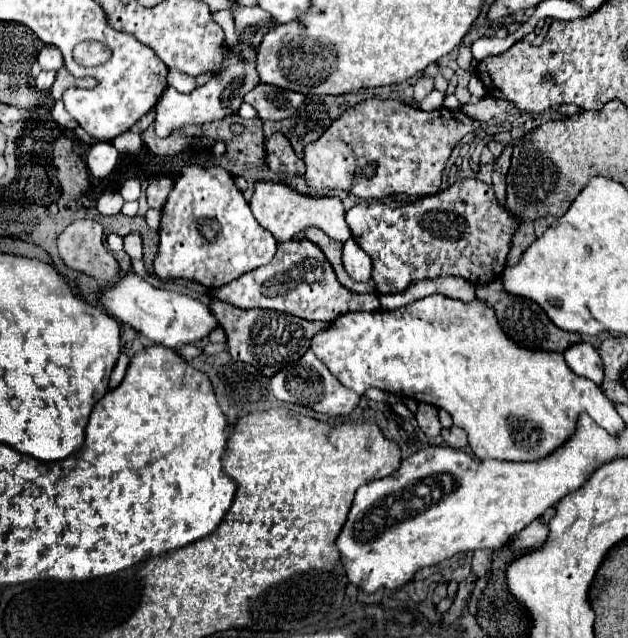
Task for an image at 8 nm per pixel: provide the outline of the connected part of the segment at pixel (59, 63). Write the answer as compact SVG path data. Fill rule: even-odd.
M44 46L42 52L38 54L38 64L42 70L60 70L64 66L64 60L62 60L62 54L58 48L54 46Z

